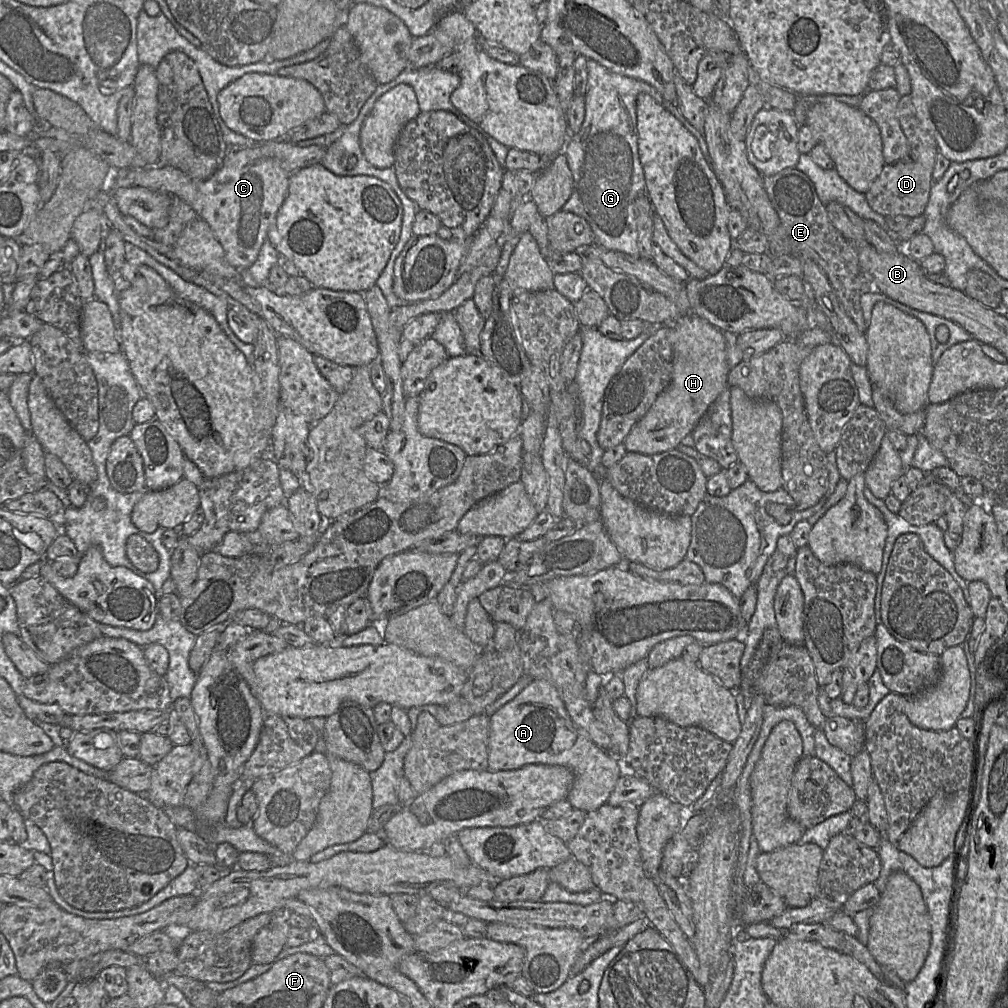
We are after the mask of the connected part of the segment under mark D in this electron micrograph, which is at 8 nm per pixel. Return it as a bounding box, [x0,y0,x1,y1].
[865,96,939,218]

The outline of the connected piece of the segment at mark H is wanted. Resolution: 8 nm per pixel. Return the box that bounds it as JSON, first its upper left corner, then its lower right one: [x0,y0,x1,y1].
[623,314,730,455]

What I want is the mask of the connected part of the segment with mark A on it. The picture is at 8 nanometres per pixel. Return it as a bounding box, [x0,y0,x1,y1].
[488,679,624,812]

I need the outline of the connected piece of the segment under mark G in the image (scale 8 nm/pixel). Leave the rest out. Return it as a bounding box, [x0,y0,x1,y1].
[562,59,705,257]

